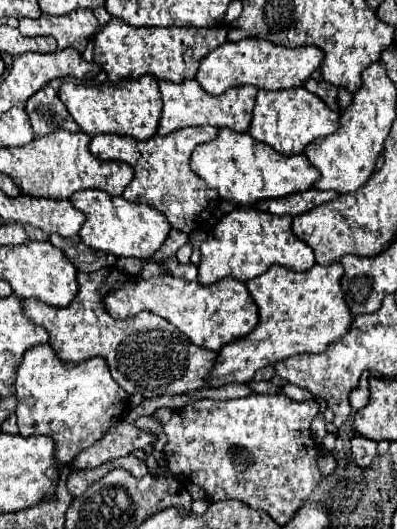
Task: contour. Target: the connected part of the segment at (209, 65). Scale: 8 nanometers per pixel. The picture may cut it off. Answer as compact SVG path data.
M244 38L242 42L226 42L212 50L198 68L196 80L208 94L222 94L228 88L252 84L260 90L284 90L302 86L310 74L322 64L324 54L316 46L284 48L262 38Z

